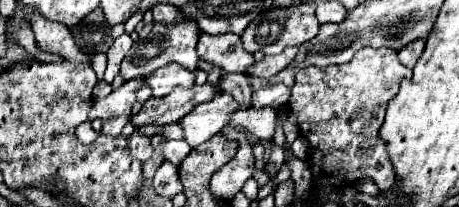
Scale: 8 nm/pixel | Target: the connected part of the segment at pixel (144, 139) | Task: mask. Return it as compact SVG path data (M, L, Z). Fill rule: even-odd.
M135 129L135 133L127 139L129 141L129 149L131 149L131 155L139 161L147 161L151 155L153 155L153 147L151 147L151 137L149 135L143 135L139 133L139 129Z

